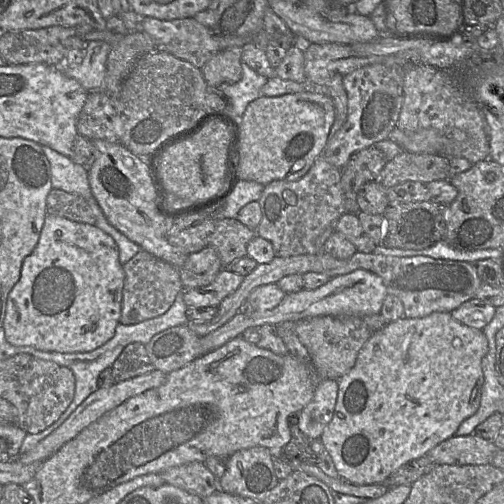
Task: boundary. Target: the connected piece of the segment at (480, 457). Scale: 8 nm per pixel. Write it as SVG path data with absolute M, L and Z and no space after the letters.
M473 433L444 440L428 451L427 456L436 464L485 465L491 464L497 449L494 442Z

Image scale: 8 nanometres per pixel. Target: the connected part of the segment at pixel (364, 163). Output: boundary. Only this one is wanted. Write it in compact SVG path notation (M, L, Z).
M375 146L354 153L341 168L340 185L344 196L344 212L358 214L357 192L368 181L377 180L387 163L383 152Z

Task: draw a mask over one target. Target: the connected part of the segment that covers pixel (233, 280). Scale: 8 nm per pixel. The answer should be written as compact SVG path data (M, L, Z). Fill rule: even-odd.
M223 268L215 280L201 288L183 289L183 299L188 308L218 307L227 296L235 292L245 276Z

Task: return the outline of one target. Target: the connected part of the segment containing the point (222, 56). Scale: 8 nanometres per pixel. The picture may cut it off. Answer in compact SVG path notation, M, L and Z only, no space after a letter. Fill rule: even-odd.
M231 47L215 54L201 68L206 83L211 89L223 84L235 84L243 76L241 47Z

